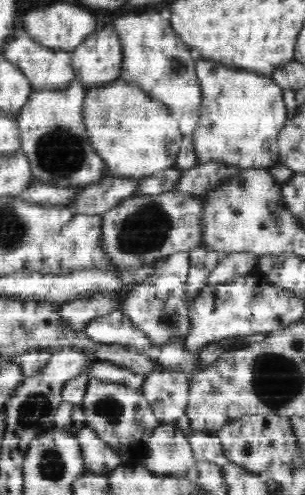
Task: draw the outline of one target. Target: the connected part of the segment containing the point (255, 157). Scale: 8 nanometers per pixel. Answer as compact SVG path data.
M199 60L197 77L203 90L201 114L192 132L198 164L222 162L243 169L271 169L278 160L278 134L288 120L282 87L254 71L231 70L213 60Z

